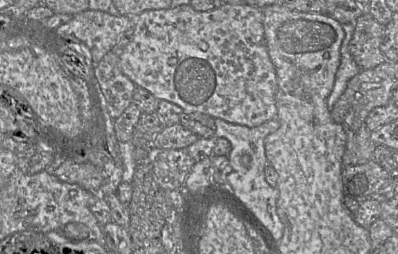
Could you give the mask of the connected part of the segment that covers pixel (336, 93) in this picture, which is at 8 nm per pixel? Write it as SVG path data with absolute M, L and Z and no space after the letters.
M355 23L342 24L342 27L345 37L340 48L341 59L336 72L334 86L327 98L329 111L331 111L337 100L344 93L349 80L361 71L361 68L356 64L349 51L349 43L353 37Z

